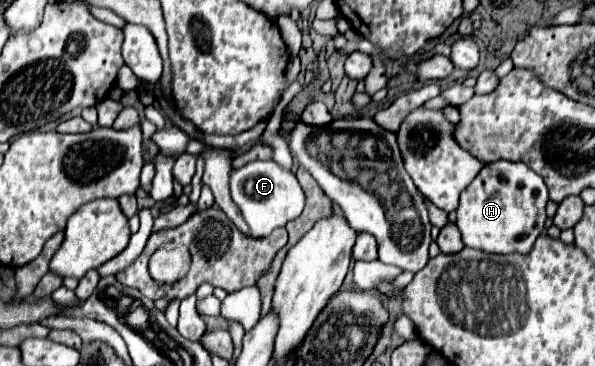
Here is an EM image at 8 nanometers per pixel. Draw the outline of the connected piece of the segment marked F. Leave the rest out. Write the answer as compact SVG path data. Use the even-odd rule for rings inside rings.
M252 161L230 173L230 197L240 207L254 237L268 237L274 229L296 219L304 209L304 191L298 179L274 161Z

